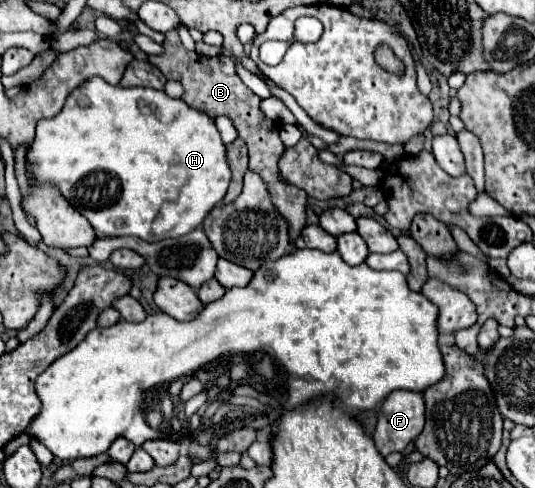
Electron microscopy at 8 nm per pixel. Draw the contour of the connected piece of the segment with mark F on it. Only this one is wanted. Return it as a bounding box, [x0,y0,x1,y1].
[374,391,424,457]

